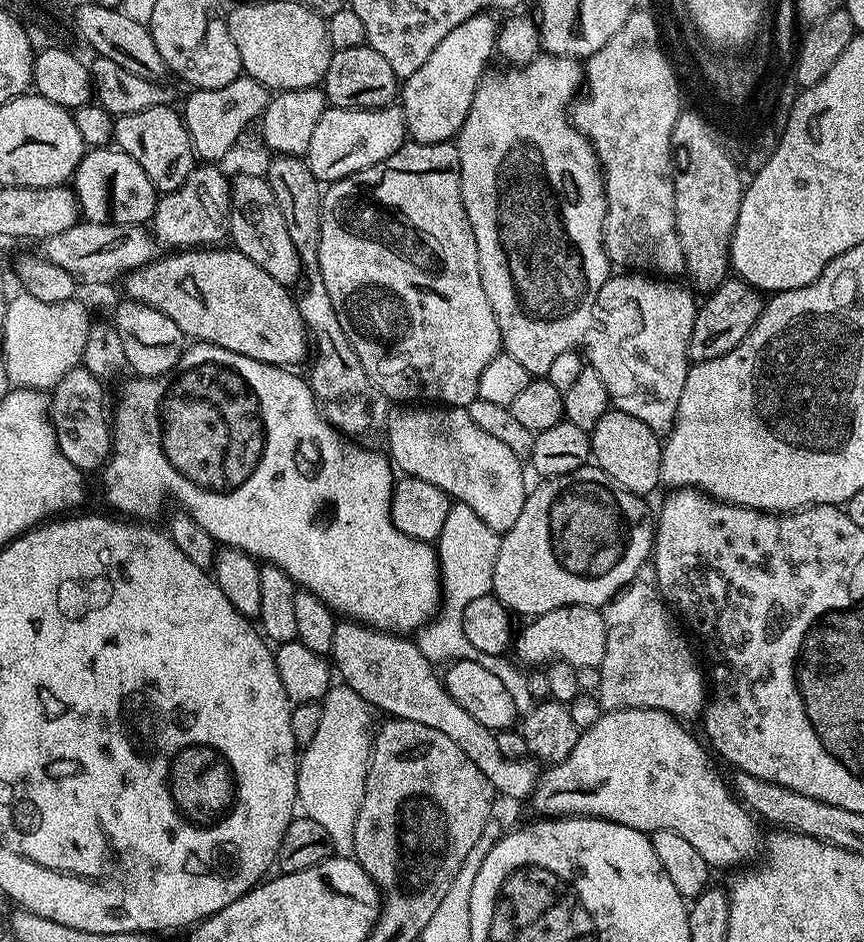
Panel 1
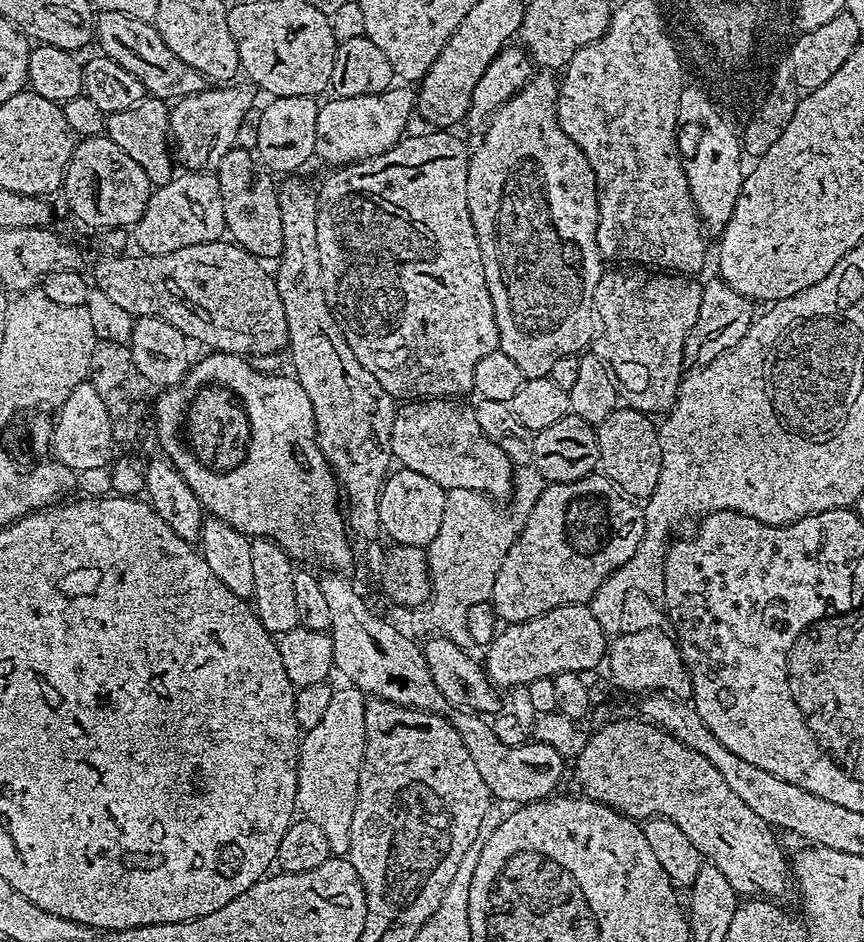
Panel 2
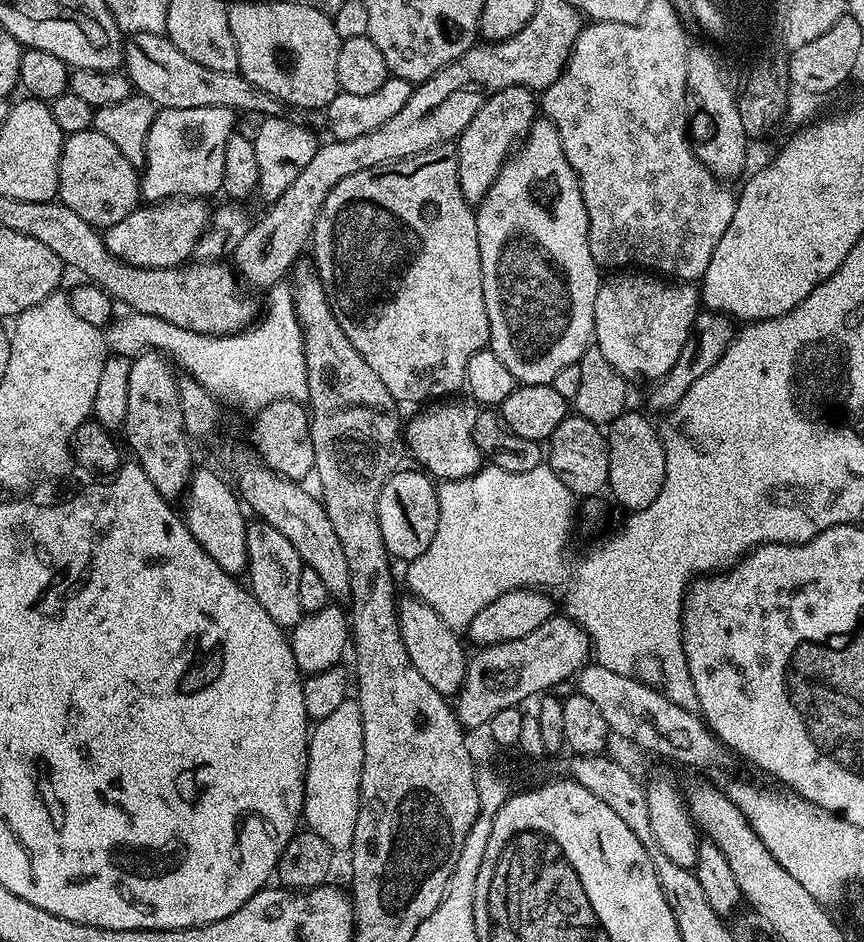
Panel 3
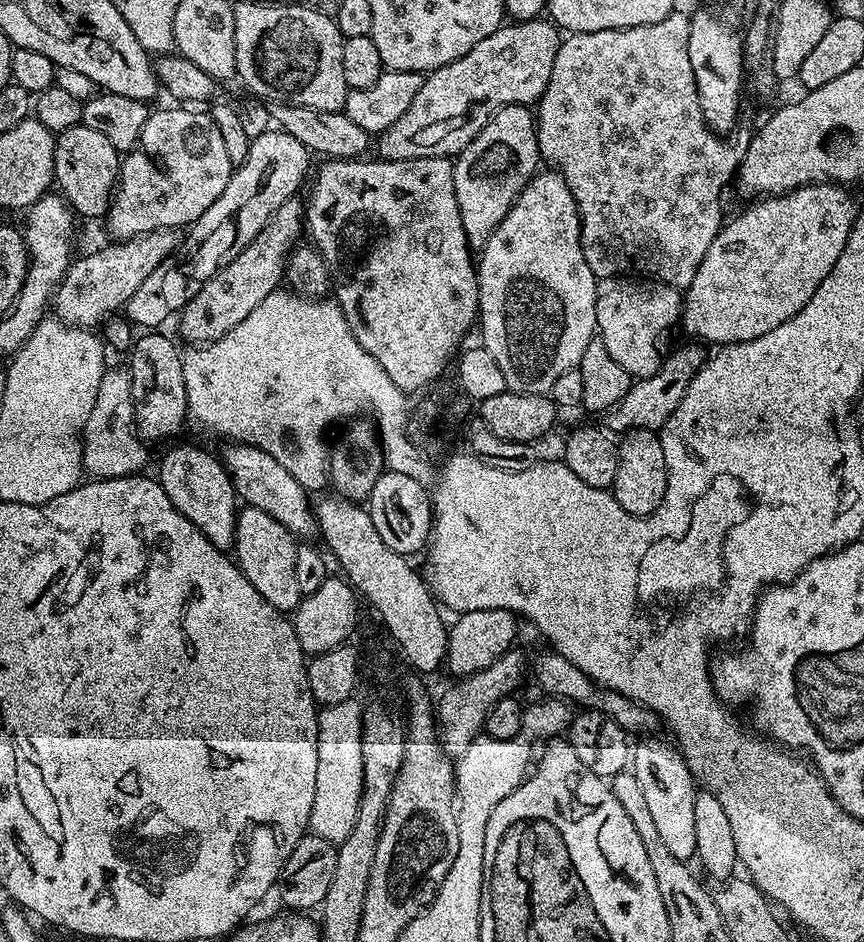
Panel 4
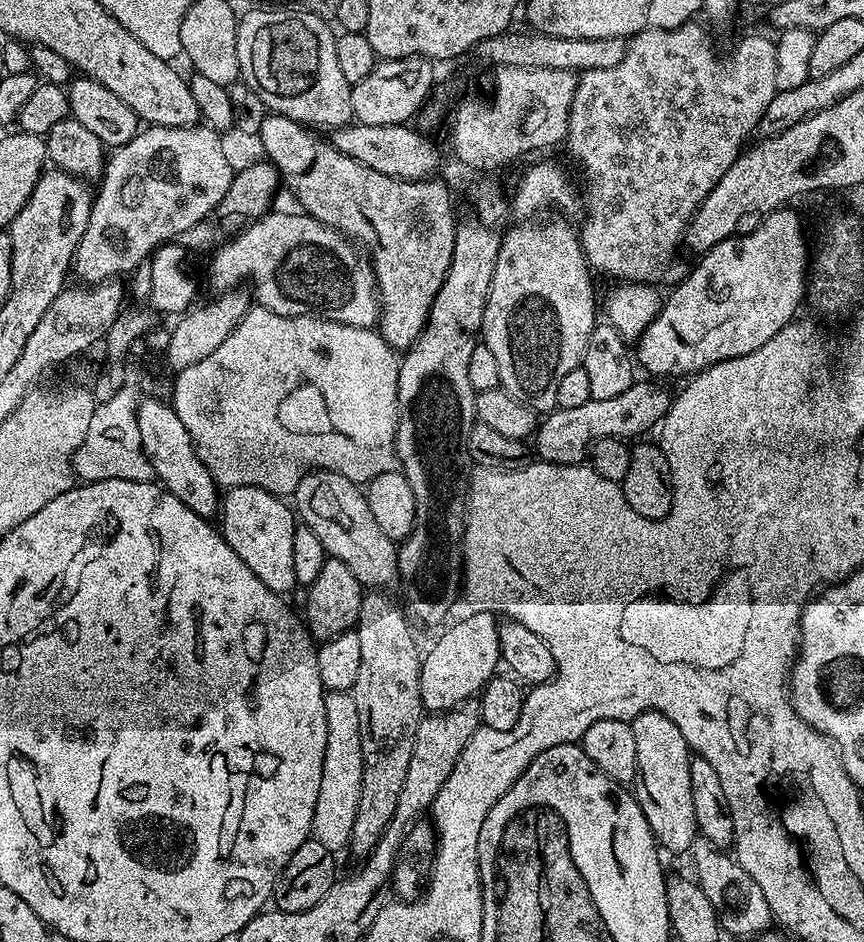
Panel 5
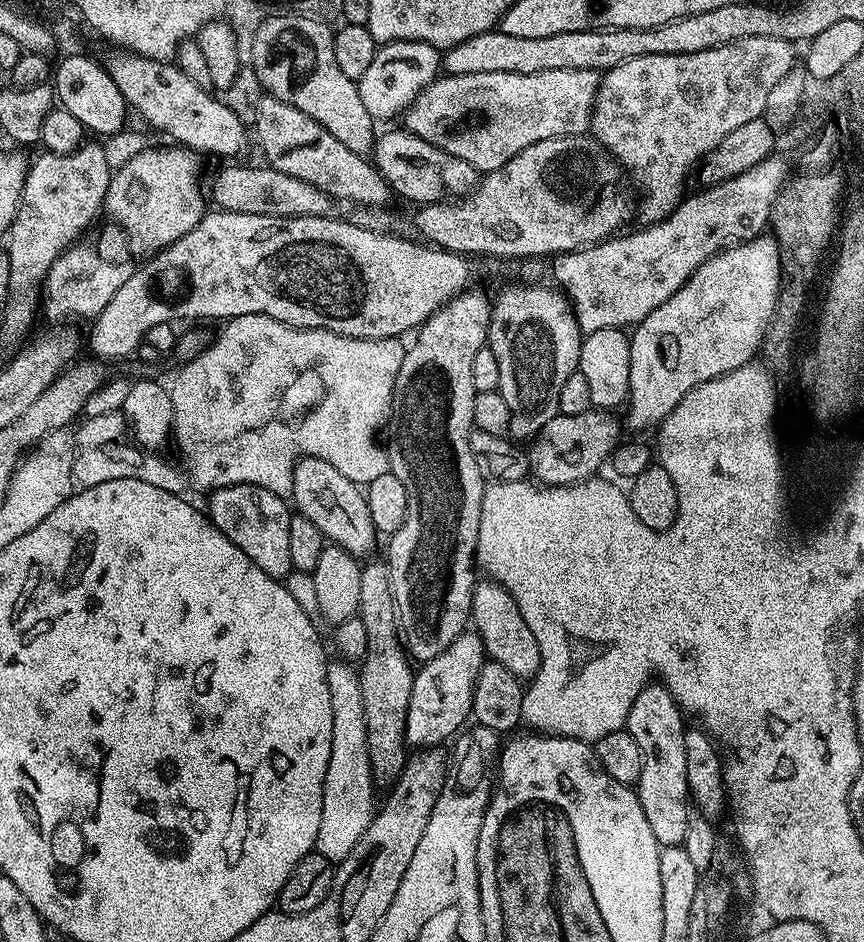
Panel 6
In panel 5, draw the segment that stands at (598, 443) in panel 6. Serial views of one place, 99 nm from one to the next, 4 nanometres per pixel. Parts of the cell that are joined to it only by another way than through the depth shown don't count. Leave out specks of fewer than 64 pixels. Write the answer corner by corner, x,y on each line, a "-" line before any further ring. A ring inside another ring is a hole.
634,382
626,390
622,390
622,394
617,394
614,398
602,398
601,400
590,399
582,406
573,406
571,410
565,408
556,408
547,413
539,421
538,427
534,433
534,441
536,440
536,448
534,444
534,452
540,460
549,460
551,464
583,464
589,455
593,443
602,438
629,438
628,436
636,436
632,438
640,438
643,432
648,432
659,425
660,420
666,414
666,410
672,405
672,396
664,388
659,388
659,383
648,382
652,384
640,384

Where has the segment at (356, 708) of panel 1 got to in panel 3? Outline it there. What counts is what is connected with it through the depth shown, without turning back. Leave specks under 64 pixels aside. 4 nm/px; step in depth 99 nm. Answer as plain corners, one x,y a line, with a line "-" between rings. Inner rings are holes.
349,698
328,717
315,721
308,737
308,769
304,783
303,823
307,831
318,834
336,854
347,853
354,842
363,761
362,710
355,699

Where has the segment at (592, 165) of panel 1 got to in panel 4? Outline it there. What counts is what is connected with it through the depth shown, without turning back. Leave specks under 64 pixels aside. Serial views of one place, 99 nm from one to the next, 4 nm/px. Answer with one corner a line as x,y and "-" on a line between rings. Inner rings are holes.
540,170
520,191
512,209
490,234
478,256
480,315
478,332
482,346
494,359
506,378
510,392
522,394
551,393
561,374
579,365
586,346
597,335
596,285
598,278
586,266
584,248
580,245
580,211
576,208
570,186
555,170

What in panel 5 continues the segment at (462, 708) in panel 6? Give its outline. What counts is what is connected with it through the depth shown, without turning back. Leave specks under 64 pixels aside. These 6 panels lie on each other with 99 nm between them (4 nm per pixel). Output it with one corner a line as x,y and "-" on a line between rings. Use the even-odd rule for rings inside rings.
487,610
472,611
476,612
461,620
453,619
443,629
445,632
433,642
432,649
423,653
420,662
421,702
429,713
445,712
457,708
465,700
473,699
501,667
497,617

